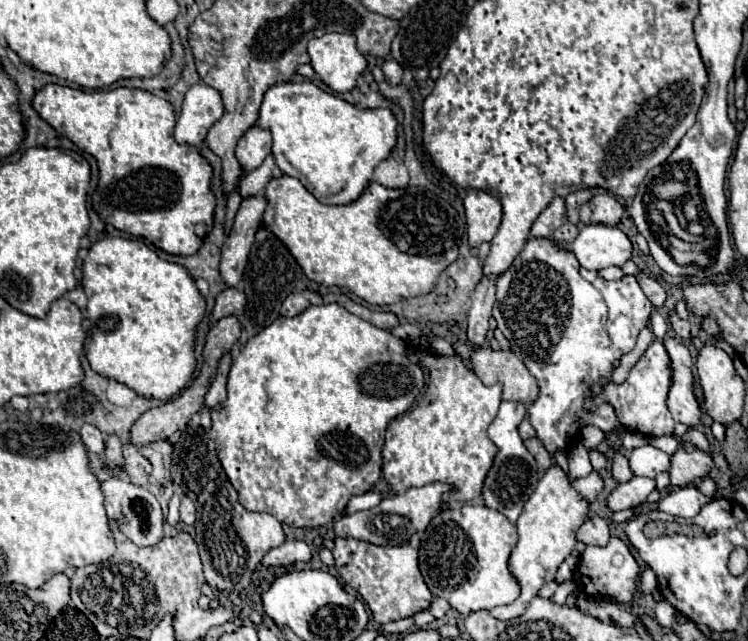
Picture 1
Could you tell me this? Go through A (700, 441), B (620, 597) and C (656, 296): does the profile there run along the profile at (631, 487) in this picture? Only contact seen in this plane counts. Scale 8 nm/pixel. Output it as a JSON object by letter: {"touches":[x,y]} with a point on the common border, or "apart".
{"A":"apart","B":"apart","C":"apart"}

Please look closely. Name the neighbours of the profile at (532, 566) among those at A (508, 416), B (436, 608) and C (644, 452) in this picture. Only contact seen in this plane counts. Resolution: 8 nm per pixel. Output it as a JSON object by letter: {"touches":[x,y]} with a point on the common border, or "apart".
{"A":{"touches":[528,498]},"B":"apart","C":"apart"}

